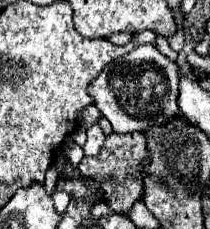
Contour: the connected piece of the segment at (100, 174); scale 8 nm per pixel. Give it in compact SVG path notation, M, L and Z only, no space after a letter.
M112 133L106 137L102 149L94 157L84 157L78 165L78 171L82 177L90 177L90 181L98 181L104 189L104 201L108 207L112 207L116 213L128 213L130 207L140 199L144 191L144 177L142 165L148 163L148 145L146 145L144 133Z

